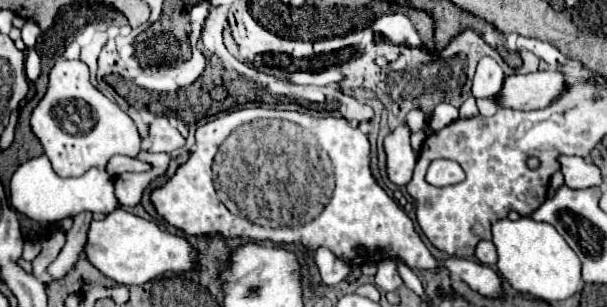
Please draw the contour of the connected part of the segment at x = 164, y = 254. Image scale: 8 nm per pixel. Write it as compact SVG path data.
M121 207L105 215L101 221L91 221L85 253L103 275L121 285L145 285L163 277L165 273L199 271L197 253L185 237L167 233L157 223L141 219Z

